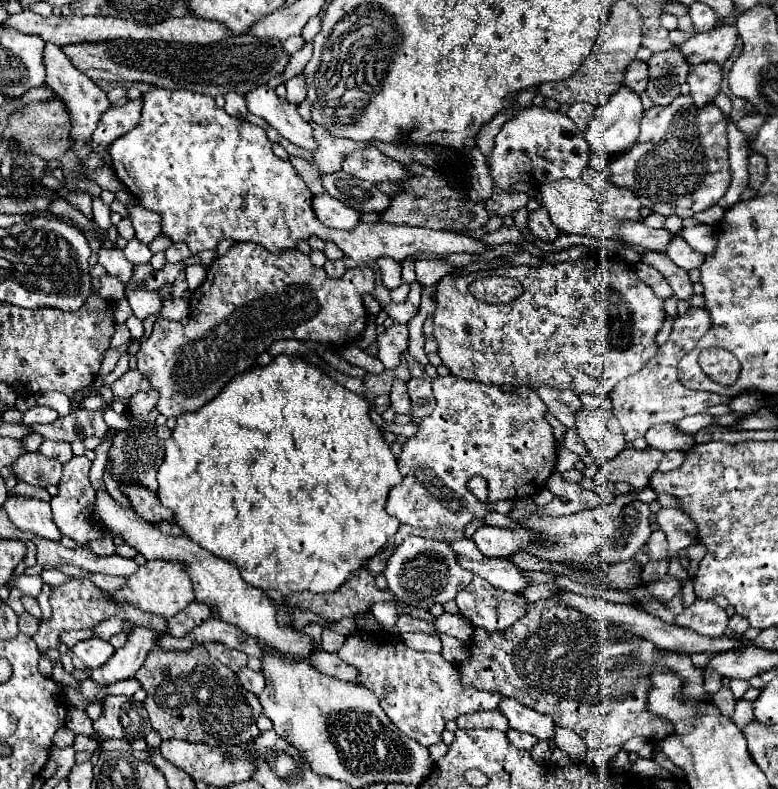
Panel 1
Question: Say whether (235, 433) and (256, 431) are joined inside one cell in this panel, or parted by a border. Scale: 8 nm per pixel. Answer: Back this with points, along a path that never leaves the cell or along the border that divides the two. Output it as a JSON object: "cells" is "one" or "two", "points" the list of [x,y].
{"cells":"one","points":[[246,435]]}

